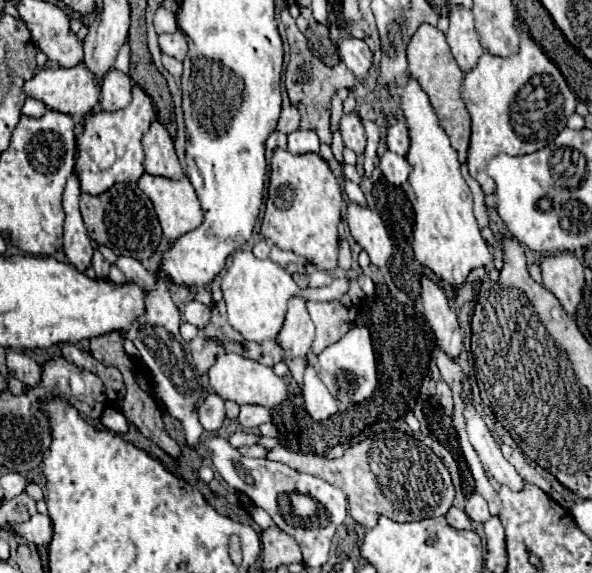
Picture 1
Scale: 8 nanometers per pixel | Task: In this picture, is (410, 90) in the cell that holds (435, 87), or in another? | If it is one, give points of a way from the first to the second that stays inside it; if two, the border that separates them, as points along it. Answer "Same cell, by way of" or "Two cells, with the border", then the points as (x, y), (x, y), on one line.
Two cells, with the border (407, 71), (412, 76), (418, 78), (422, 88), (424, 88), (429, 96), (434, 112), (440, 121), (440, 126), (444, 128), (450, 140)

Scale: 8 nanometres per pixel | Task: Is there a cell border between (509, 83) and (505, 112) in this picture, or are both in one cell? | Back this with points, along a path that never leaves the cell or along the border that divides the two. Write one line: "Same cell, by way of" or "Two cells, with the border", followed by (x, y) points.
Same cell, by way of (505, 98)

